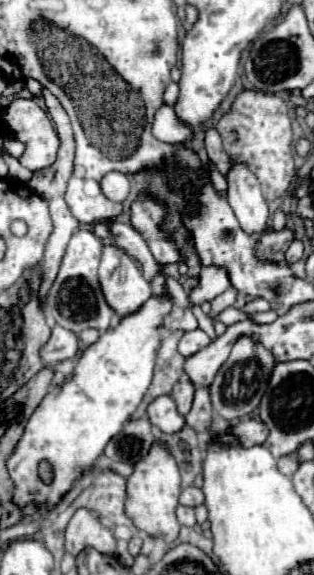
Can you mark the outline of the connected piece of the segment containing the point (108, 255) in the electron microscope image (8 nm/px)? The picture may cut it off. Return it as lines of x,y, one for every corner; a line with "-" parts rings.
111,244
103,248
99,284
107,304
119,320
137,312
153,296
153,290
143,278
137,262

